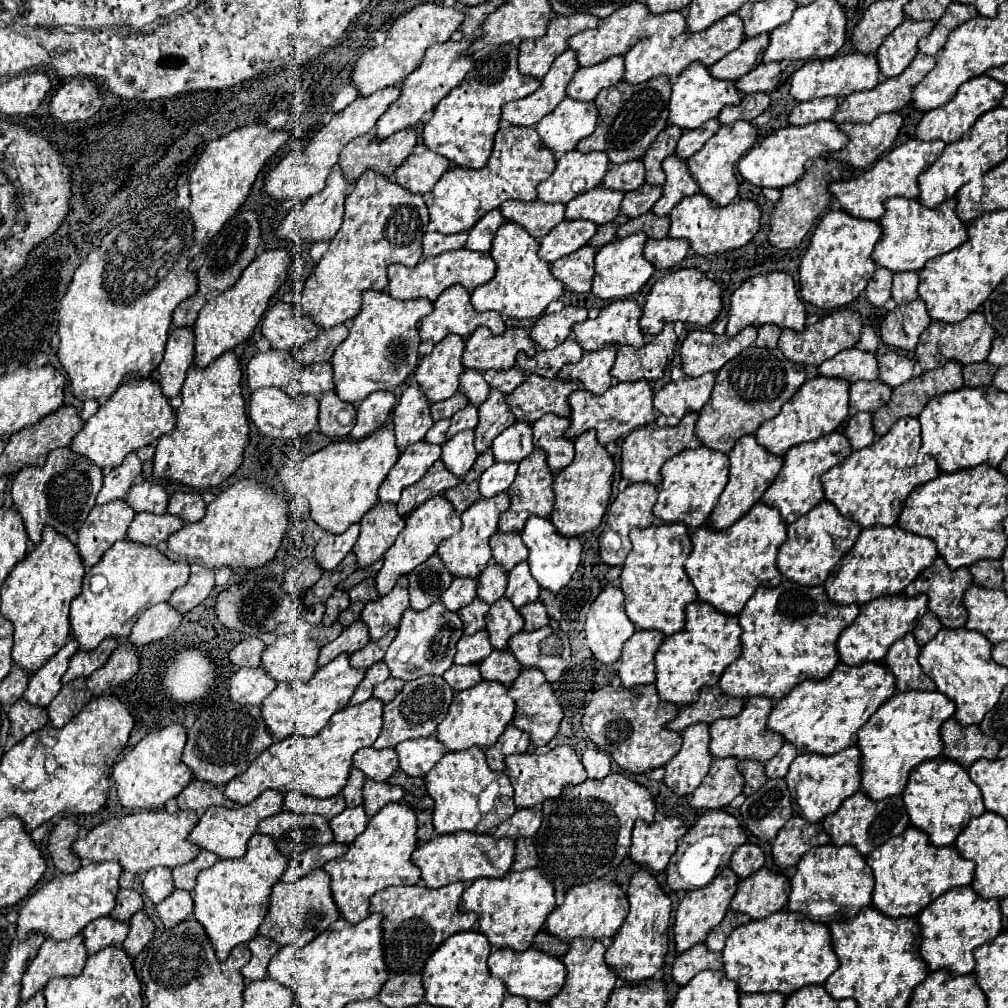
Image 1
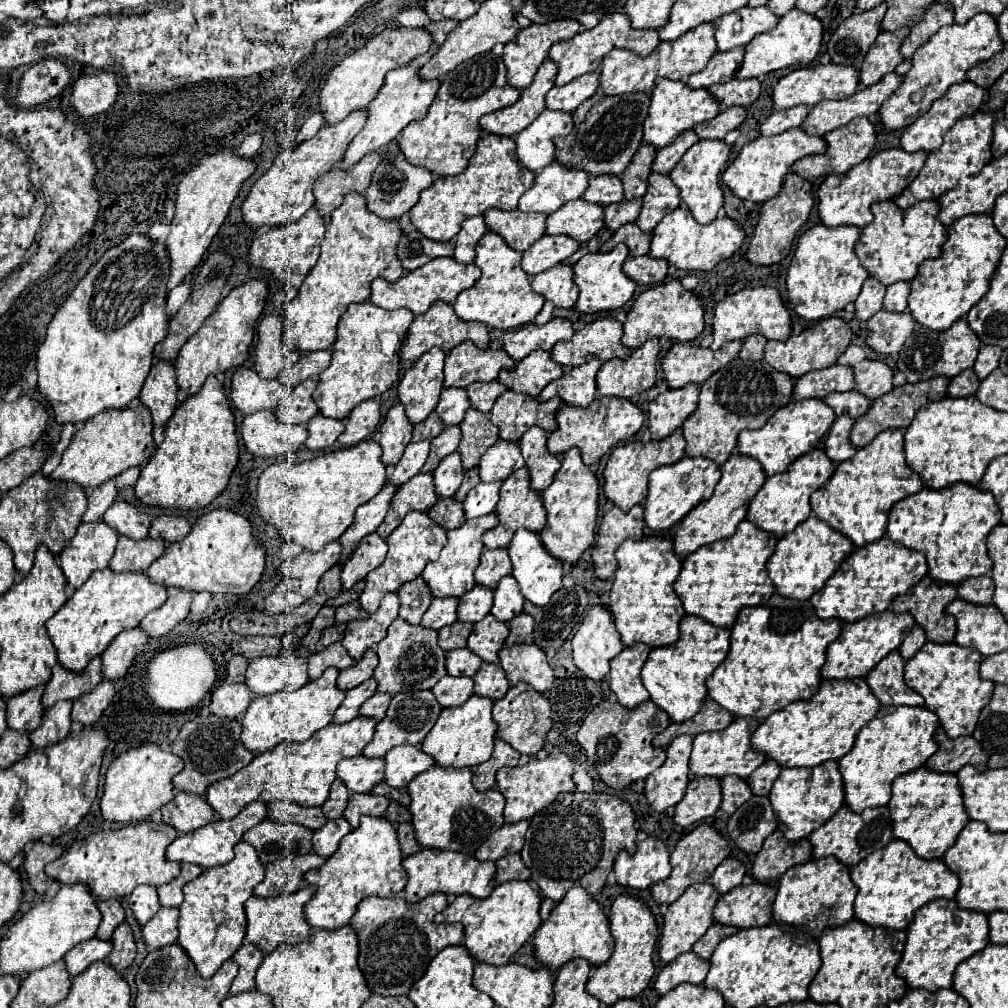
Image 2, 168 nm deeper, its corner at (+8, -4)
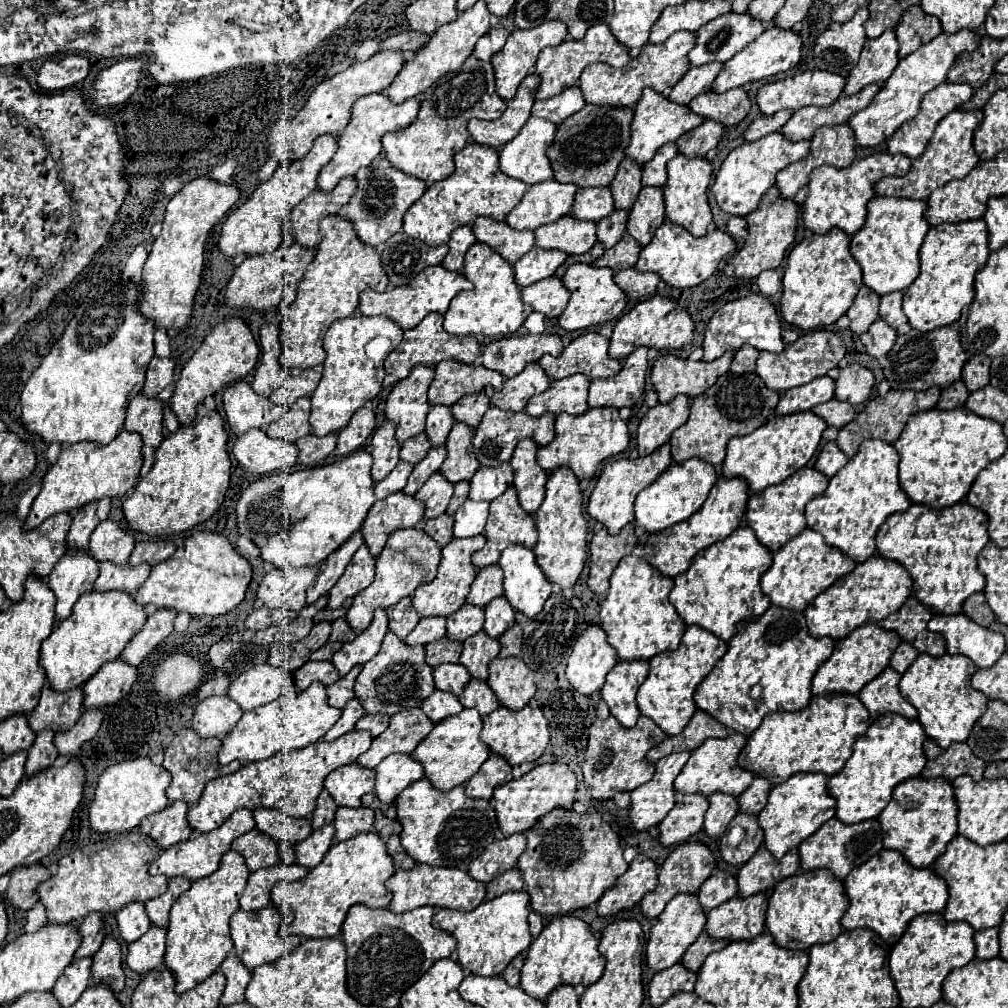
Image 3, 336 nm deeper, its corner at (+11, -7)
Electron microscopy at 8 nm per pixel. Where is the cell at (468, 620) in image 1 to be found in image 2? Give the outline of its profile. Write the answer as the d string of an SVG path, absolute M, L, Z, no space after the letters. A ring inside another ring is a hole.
M454 621L452 625L446 625L438 631L438 645L444 651L452 651L452 649L460 649L466 647L466 639L472 631L470 623L462 623L462 621Z

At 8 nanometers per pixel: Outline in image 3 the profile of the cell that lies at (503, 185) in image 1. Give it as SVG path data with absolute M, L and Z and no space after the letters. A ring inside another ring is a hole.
M467 144L455 154L455 172L435 182L421 200L417 200L403 218L403 230L407 236L423 240L427 246L447 244L451 232L463 224L473 224L477 216L491 216L493 220L505 220L505 216L521 202L527 190L525 182L519 182L499 168L499 152L491 146Z

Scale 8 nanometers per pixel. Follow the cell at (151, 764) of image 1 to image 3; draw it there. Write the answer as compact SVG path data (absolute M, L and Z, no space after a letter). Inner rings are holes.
M135 758L123 760L105 768L99 778L93 804L89 808L89 822L95 832L125 832L133 830L143 818L149 814L161 812L169 806L165 796L165 788L171 782L171 774L163 768L153 764L149 758Z

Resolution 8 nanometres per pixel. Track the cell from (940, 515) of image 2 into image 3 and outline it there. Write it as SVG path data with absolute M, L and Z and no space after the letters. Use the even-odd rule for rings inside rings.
M967 500L957 502L955 506L945 508L929 508L923 504L911 504L905 512L891 514L877 532L877 552L889 560L895 560L903 566L907 566L909 574L915 580L915 596L935 610L935 614L957 614L961 612L961 606L965 598L985 588L985 576L977 568L977 556L983 550L983 546L989 542L989 518L983 510L971 506Z

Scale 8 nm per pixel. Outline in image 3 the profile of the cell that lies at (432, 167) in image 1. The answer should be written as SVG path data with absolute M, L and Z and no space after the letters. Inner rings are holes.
M393 166L375 168L369 174L369 178L359 180L359 190L351 198L351 202L343 208L343 214L355 224L355 230L365 244L377 246L401 230L403 214L413 202L417 202L423 196L425 190L427 190L427 184L423 180L411 178L399 168L393 168Z

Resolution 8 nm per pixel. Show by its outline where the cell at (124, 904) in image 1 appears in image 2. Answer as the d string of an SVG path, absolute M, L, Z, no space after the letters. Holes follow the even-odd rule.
M116 899L100 901L98 909L102 915L102 921L100 921L100 927L96 931L96 937L102 941L108 941L112 937L112 931L116 929L116 925L120 925L124 921L124 909Z

